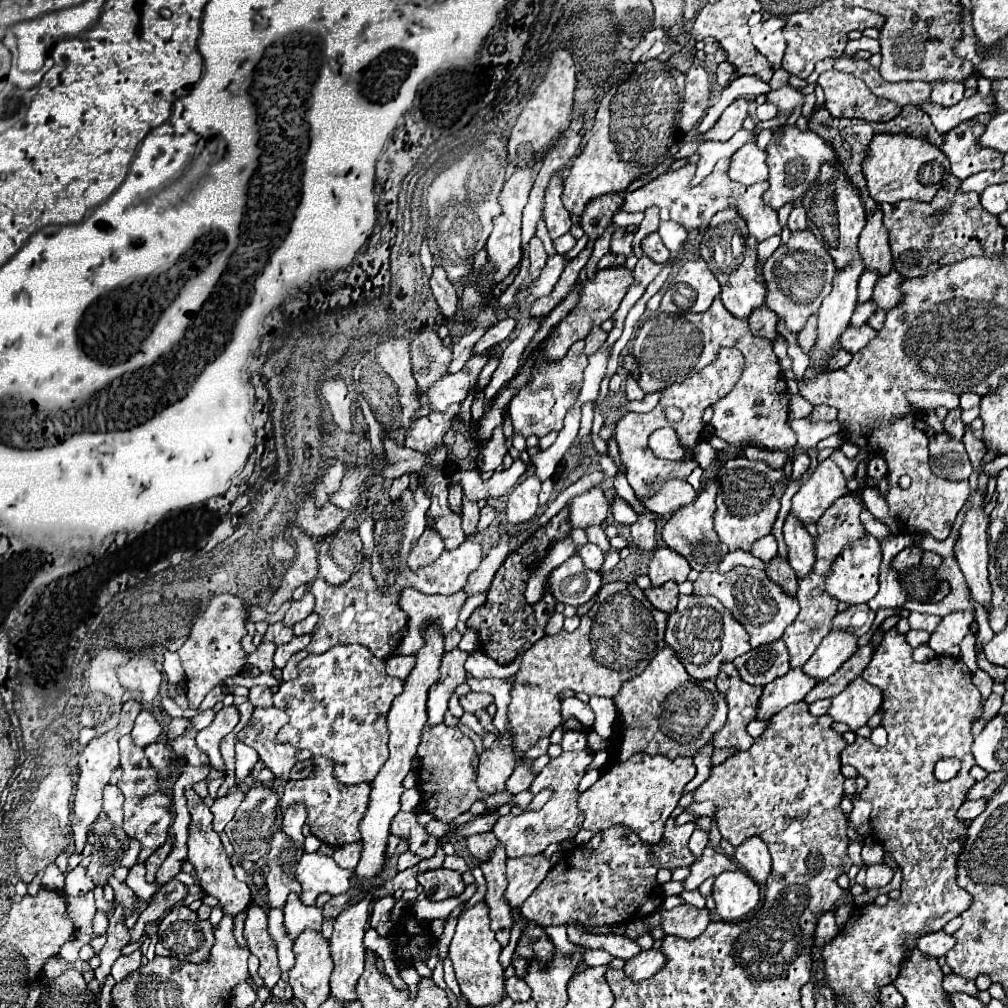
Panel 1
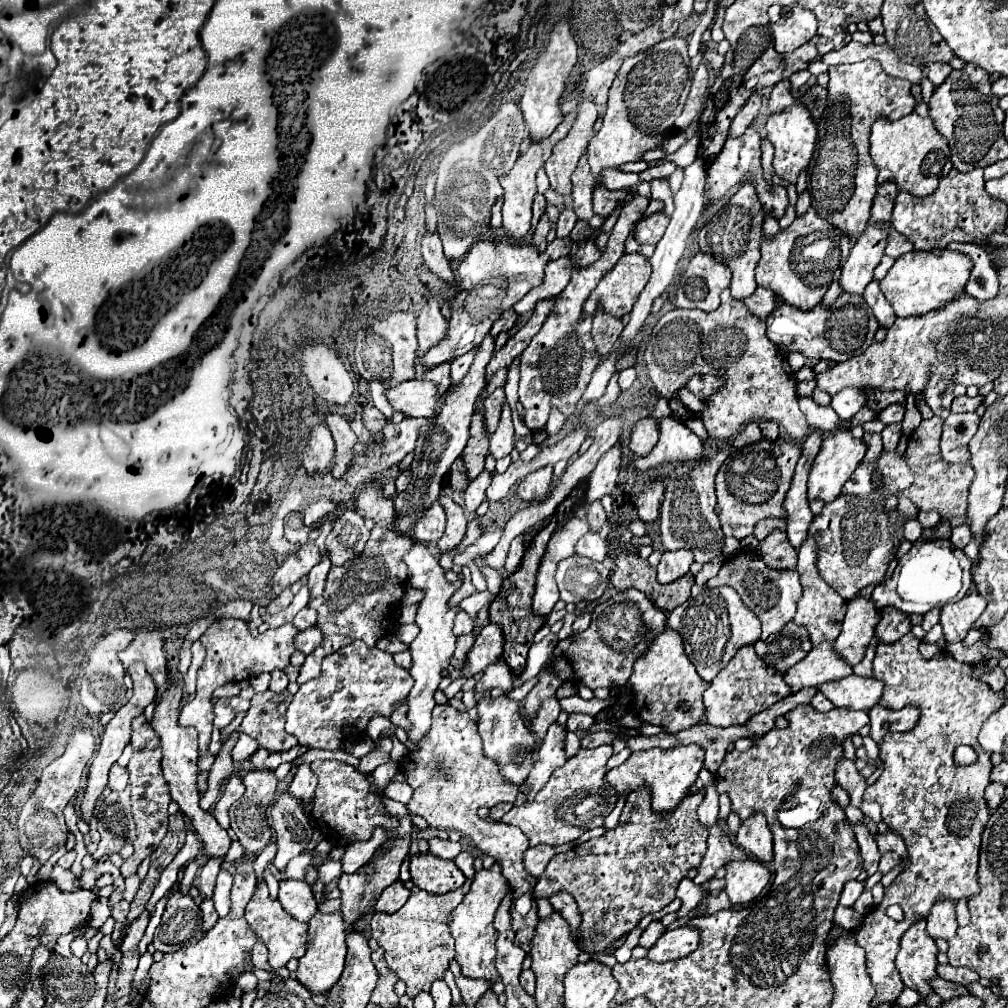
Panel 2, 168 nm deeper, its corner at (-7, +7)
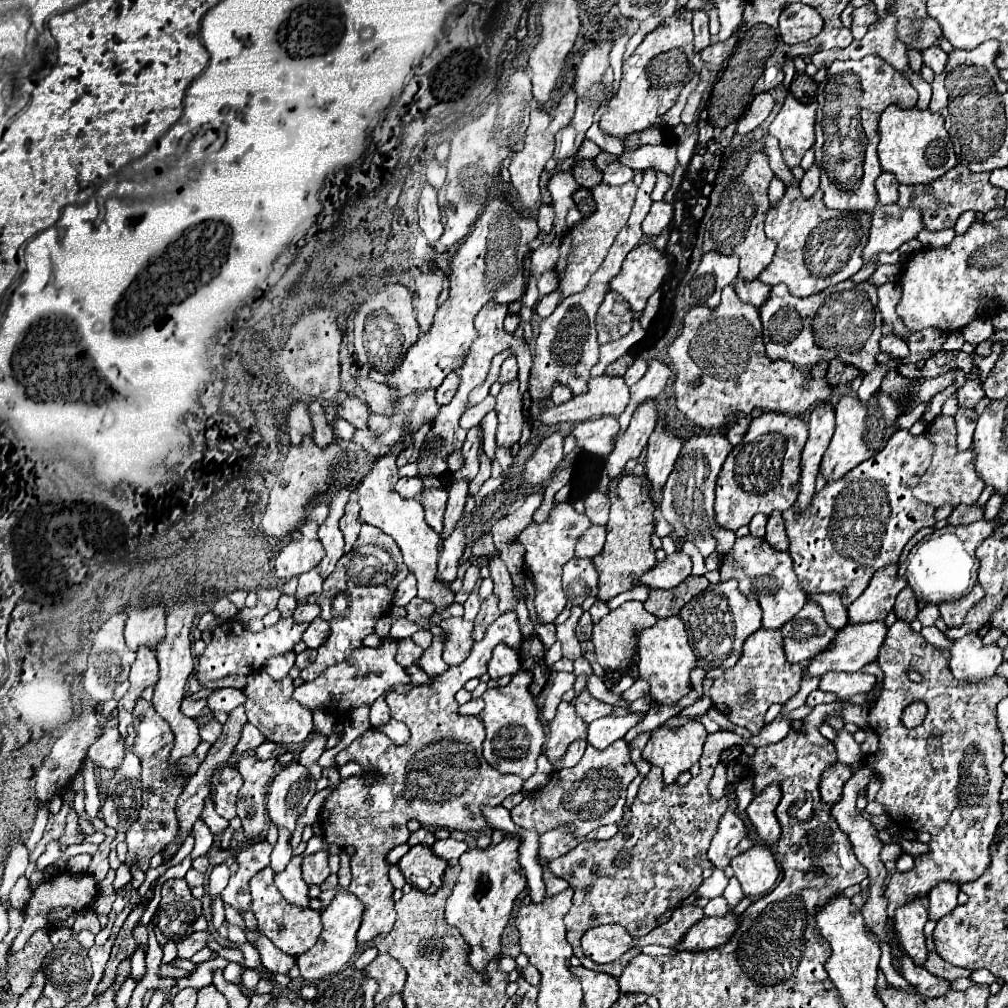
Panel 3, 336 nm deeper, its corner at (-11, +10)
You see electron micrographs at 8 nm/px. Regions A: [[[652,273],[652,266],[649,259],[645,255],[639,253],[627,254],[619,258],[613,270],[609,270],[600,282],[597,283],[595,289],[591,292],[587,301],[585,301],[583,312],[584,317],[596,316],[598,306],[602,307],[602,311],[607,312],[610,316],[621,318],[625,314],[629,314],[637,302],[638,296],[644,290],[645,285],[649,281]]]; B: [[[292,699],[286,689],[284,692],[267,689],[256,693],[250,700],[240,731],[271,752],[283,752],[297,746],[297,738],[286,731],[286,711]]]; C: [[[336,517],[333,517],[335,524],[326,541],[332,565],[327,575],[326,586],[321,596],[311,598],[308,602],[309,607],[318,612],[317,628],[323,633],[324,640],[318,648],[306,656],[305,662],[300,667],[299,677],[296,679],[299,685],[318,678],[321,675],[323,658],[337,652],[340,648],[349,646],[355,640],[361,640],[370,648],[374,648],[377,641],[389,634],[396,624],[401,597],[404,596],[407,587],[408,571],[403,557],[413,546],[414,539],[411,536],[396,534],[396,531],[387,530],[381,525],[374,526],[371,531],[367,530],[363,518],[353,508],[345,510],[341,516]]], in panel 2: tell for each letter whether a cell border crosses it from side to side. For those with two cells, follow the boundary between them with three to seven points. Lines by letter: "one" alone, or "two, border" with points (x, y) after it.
A: one
B: one
C: two, border (370, 531), (361, 551), (341, 565), (332, 566)

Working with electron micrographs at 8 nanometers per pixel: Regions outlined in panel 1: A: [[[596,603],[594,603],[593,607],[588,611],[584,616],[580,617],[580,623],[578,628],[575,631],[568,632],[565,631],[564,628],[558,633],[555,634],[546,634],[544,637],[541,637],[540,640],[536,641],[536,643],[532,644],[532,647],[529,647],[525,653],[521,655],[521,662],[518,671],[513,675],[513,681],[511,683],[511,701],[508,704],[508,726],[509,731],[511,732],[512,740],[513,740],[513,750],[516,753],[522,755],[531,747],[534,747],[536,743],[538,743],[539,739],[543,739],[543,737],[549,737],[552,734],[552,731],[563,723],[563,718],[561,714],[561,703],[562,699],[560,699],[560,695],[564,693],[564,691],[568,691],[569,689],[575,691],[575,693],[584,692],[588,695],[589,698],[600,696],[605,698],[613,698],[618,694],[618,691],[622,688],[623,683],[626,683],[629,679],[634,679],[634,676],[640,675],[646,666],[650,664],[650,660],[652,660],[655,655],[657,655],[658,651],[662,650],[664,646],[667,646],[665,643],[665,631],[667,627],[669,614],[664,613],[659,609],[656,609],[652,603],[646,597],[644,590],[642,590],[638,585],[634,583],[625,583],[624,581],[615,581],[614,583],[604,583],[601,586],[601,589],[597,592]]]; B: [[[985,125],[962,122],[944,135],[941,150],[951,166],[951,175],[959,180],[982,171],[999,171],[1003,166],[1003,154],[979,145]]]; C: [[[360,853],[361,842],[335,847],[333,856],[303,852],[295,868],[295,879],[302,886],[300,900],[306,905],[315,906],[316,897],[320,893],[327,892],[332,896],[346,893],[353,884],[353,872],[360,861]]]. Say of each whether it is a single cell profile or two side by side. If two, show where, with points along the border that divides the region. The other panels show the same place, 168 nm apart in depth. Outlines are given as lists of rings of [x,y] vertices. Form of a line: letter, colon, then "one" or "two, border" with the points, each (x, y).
A: one
B: one
C: two, border (333, 856), (333, 860), (339, 866), (352, 872)

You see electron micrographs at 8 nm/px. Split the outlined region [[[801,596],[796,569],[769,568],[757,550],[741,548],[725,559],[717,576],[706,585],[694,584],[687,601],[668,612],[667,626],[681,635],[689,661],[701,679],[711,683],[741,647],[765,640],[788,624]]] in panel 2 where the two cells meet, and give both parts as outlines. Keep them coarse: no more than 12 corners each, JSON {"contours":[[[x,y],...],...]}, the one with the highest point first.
{"contours":[[[757,550],[725,559],[707,586],[731,586],[765,640],[794,618],[796,569],[769,568]],[[694,584],[668,612],[708,683],[758,642],[757,616],[726,585]]]}

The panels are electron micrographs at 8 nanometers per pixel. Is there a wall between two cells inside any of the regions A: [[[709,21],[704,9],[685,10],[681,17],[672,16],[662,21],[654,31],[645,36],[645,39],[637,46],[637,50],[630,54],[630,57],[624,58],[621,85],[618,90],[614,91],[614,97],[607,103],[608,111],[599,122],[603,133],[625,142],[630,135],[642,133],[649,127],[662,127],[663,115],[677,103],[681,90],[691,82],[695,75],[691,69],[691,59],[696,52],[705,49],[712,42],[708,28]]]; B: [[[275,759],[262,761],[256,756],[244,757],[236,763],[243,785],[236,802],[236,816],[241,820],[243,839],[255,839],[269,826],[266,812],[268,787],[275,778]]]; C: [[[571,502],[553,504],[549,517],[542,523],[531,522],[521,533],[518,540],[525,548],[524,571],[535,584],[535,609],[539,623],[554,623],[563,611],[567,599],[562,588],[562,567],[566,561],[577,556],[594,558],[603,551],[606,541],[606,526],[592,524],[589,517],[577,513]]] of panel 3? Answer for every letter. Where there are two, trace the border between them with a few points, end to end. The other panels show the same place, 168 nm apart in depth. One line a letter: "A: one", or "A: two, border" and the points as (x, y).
A: two, border (692, 11), (691, 29), (693, 33), (693, 48), (696, 51)
B: one
C: two, border (591, 523), (578, 537), (575, 545), (575, 555)

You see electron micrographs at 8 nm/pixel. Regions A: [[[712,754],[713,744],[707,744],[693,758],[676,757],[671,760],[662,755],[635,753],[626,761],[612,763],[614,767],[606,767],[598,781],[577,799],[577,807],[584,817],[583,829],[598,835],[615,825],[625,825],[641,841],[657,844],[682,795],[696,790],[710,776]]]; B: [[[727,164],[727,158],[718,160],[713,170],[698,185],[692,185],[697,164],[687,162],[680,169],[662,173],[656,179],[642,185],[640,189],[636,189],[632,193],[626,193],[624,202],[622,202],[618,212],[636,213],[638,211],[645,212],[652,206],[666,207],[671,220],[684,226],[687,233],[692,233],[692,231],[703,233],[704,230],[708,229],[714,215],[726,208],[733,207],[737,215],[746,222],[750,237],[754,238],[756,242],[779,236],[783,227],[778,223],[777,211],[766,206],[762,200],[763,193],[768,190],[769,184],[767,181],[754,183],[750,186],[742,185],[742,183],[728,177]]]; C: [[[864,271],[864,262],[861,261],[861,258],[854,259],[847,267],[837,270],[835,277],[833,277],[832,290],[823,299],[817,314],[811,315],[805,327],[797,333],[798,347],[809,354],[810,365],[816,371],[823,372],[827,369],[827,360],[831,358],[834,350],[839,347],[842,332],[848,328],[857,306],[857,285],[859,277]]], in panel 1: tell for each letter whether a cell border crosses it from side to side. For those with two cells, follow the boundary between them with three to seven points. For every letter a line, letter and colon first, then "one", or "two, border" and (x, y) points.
A: two, border (693, 758), (695, 774), (683, 787), (683, 794)
B: one
C: two, border (817, 314), (815, 339), (808, 352)

